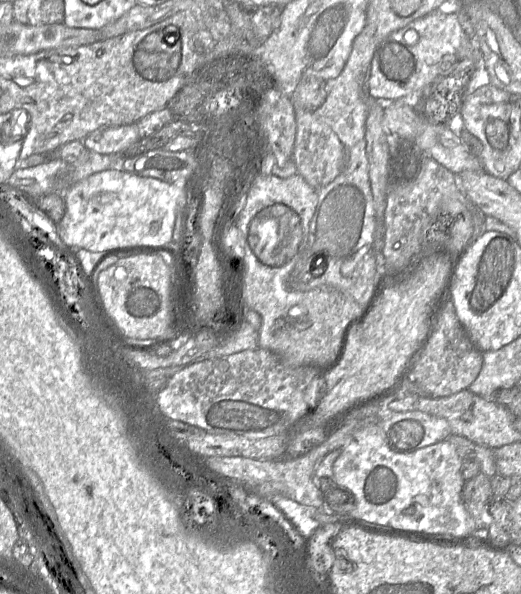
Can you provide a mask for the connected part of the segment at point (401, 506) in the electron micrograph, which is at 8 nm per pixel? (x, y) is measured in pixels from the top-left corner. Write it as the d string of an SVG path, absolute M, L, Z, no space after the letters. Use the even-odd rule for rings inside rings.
M369 424L355 431L351 440L339 449L342 453L333 464L332 479L337 485L347 488L354 497L354 509L342 517L344 522L454 537L467 536L473 532L487 534L487 530L478 529L462 499L464 482L480 472L479 464L473 459L463 460L456 447L447 439L409 453L399 453L389 448L379 424Z

